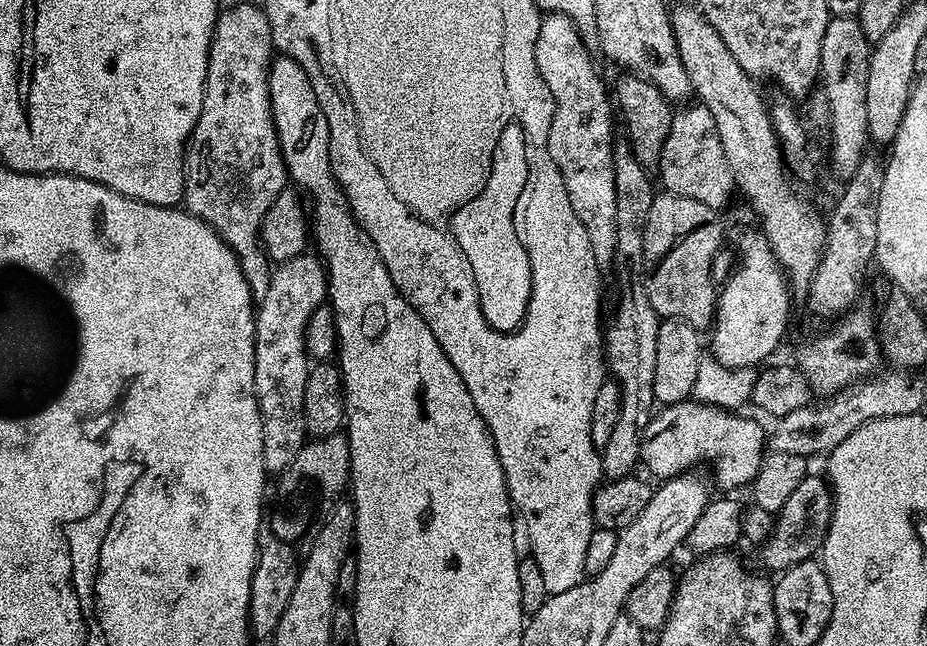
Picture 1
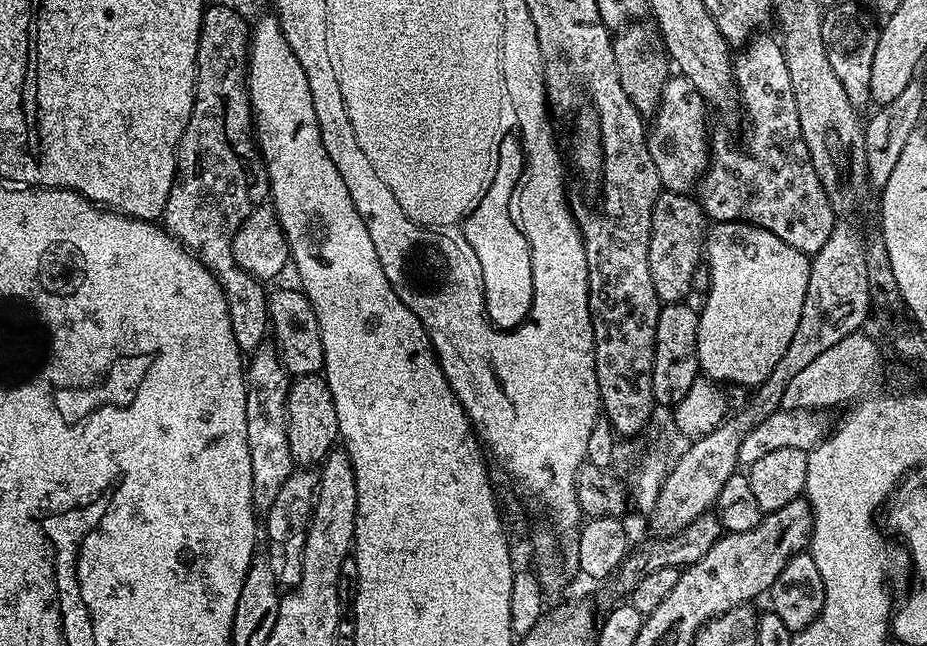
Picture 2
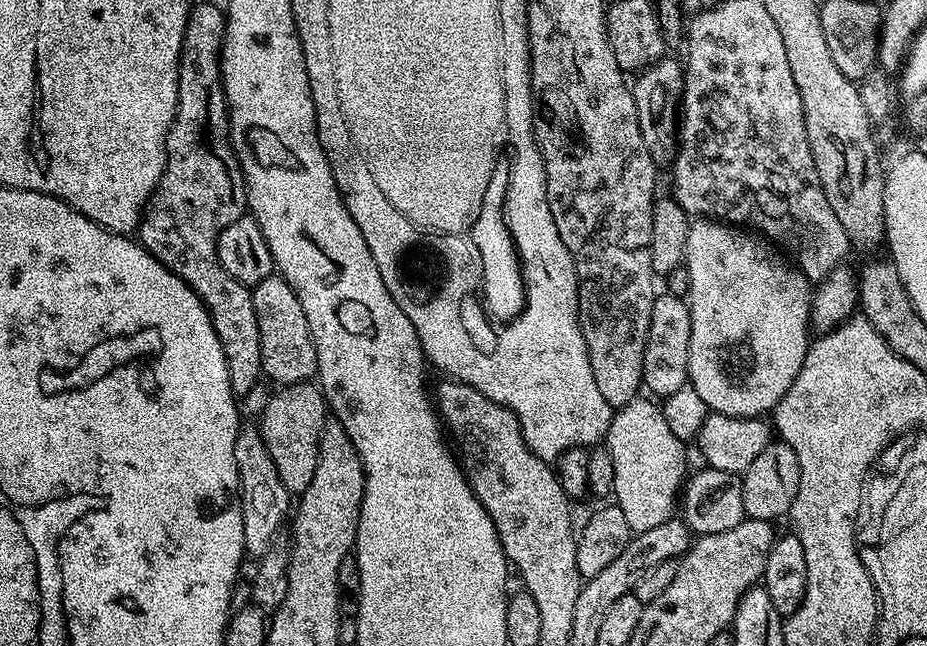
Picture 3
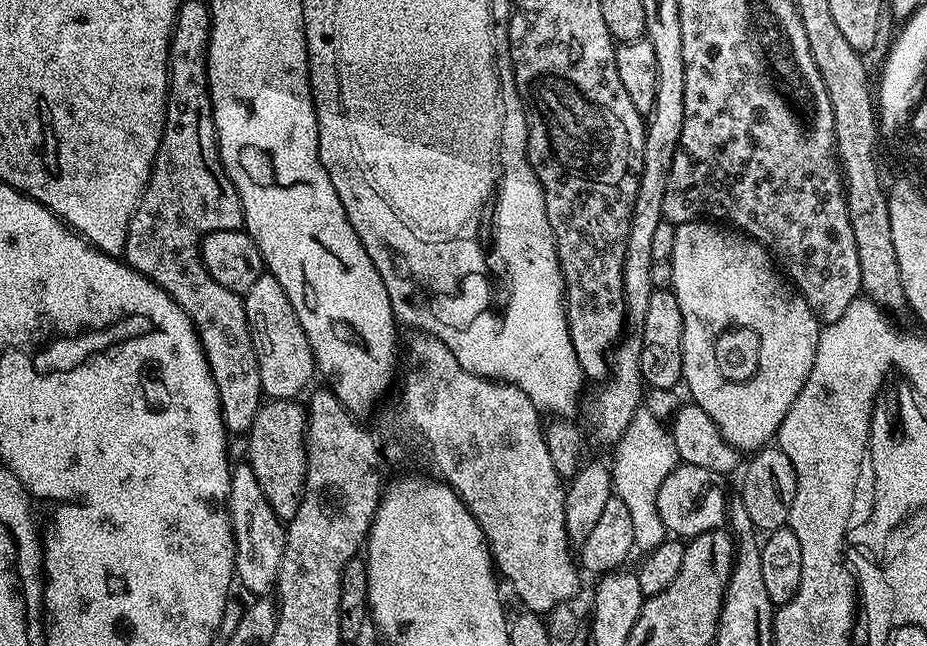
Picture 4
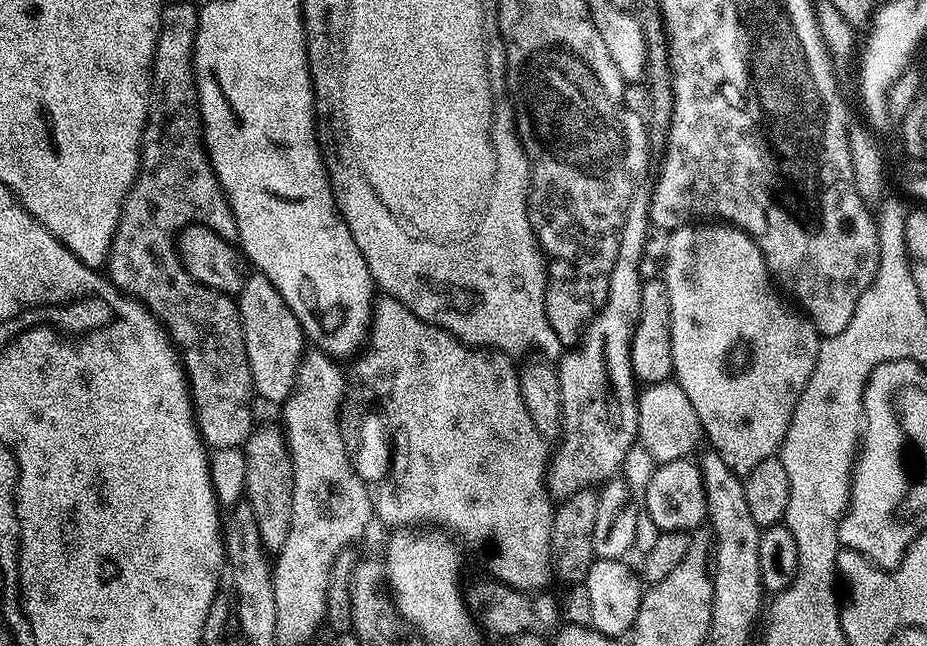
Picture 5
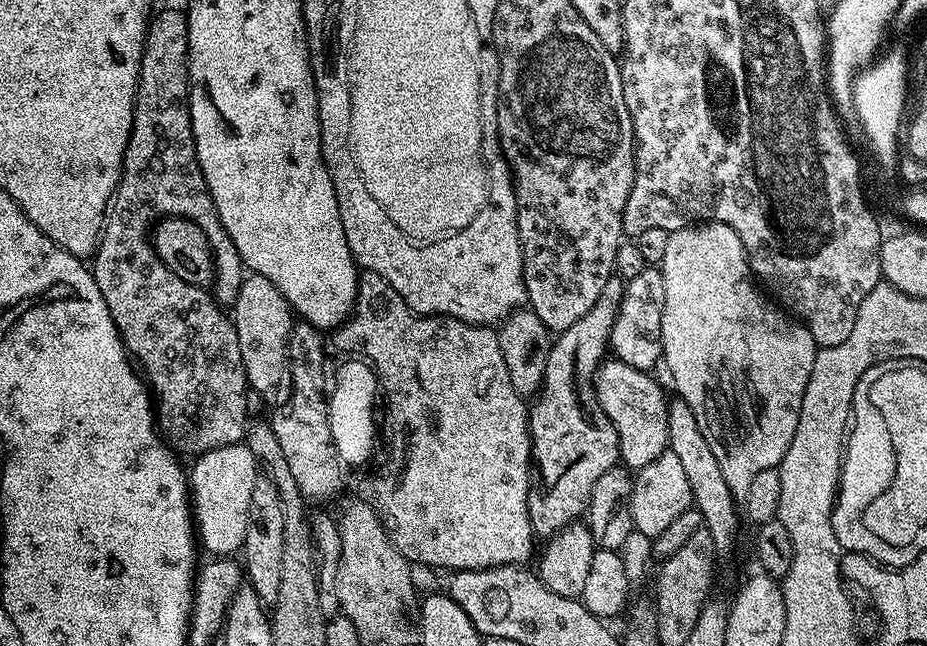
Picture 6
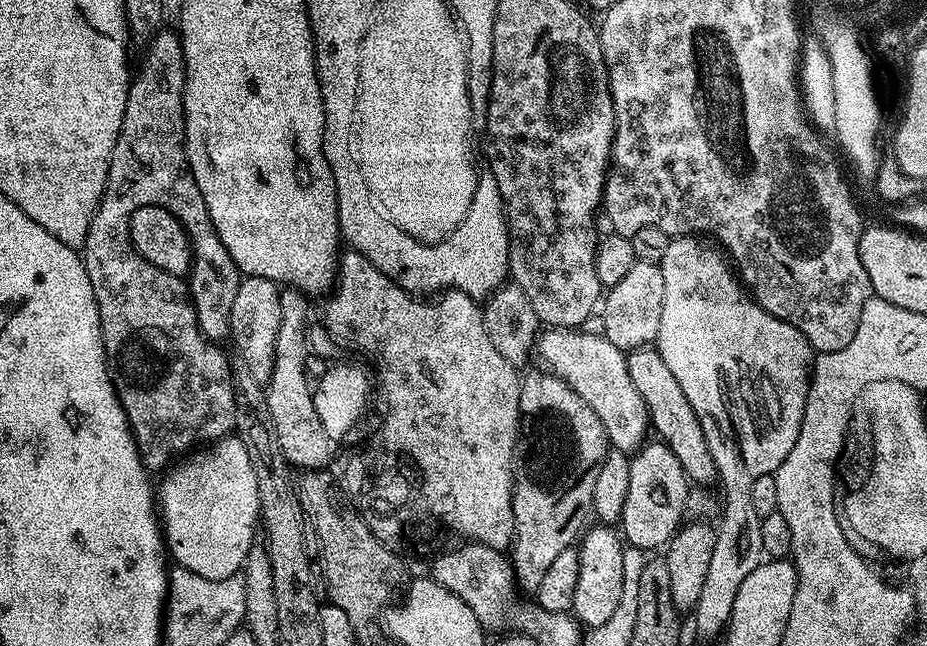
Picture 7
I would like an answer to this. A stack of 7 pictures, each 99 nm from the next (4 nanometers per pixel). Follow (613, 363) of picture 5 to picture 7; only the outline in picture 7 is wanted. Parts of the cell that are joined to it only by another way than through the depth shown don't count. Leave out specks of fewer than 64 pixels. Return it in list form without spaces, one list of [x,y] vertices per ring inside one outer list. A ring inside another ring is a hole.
[[[547,370],[539,371],[521,379],[520,414],[544,424],[540,428],[540,449],[528,452],[524,438],[517,439],[512,485],[514,536],[510,559],[517,585],[528,594],[535,593],[558,554],[573,547],[585,531],[592,516],[594,478],[598,478],[598,470],[610,450],[598,414],[562,378]]]

